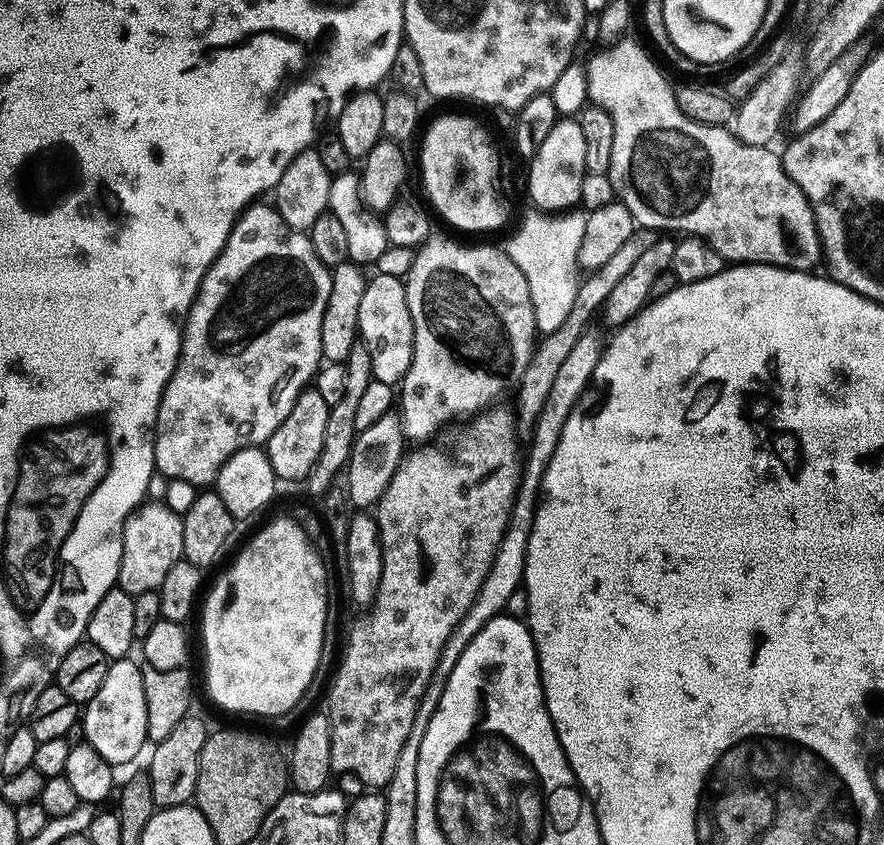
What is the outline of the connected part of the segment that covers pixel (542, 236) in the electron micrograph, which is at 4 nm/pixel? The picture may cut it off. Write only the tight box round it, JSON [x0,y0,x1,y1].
[506,210,586,334]

